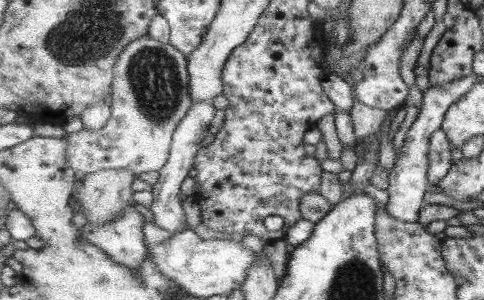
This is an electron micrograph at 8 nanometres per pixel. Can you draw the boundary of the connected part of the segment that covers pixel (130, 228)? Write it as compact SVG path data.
M131 201L131 206L125 208L117 220L111 220L103 226L87 223L82 228L81 235L89 240L89 244L95 244L107 252L113 262L136 271L141 270L149 255L149 246L143 232L143 226L147 222L145 216L141 216L137 210L136 202Z

